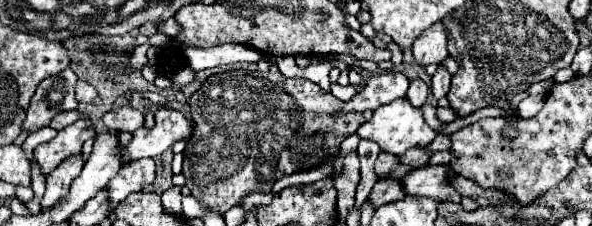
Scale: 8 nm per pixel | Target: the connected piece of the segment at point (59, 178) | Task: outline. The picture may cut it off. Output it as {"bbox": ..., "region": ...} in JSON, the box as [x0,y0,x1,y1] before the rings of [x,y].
{"bbox":[41,156,83,210],"region":[[[69,156],[67,160],[63,160],[63,164],[59,164],[45,182],[45,196],[41,200],[41,208],[47,210],[51,208],[55,202],[59,202],[61,198],[65,198],[69,194],[69,186],[71,182],[79,176],[79,172],[83,170],[83,156]]]}

